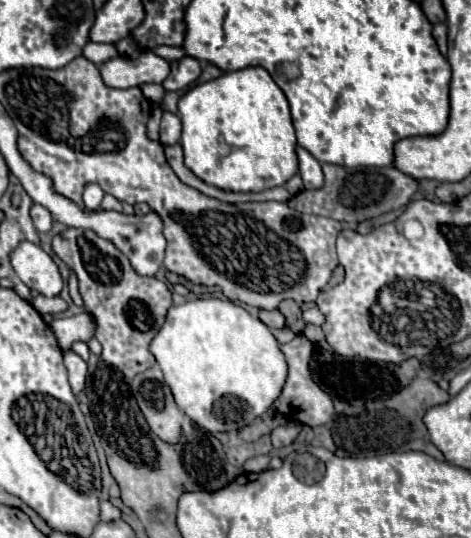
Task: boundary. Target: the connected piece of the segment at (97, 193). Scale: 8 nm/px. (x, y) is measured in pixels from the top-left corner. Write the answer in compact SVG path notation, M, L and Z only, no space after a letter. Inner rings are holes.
M95 183L87 185L85 191L83 191L83 203L85 203L85 207L87 207L87 209L97 209L97 207L101 205L103 195L105 195L105 193L103 193L103 189L101 189L99 185L95 185Z

